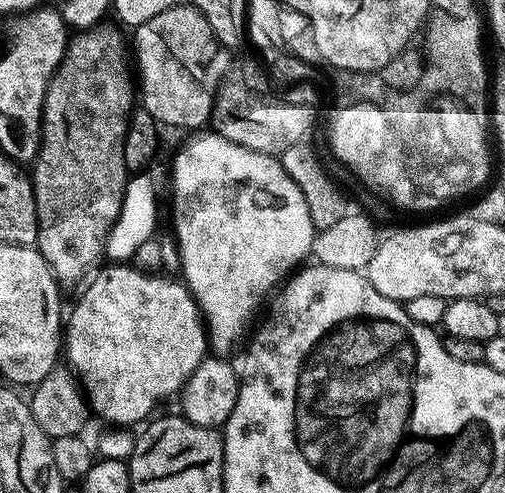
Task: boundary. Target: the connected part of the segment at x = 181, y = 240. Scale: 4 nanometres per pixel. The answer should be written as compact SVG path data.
M207 131L194 132L190 136L193 138L173 157L173 233L177 236L177 253L181 256L181 269L185 272L183 281L189 292L193 294L193 300L196 301L204 324L207 326L208 344L214 354L229 355L225 353L231 352L233 344L244 335L249 320L257 313L257 308L261 304L264 306L270 294L302 264L300 261L305 256L308 258L312 254L315 230L311 223L311 211L307 211L307 203L303 199L303 191L299 191L299 187L295 187L291 175L287 175L287 171L276 156L268 153L256 153L239 143L231 143L231 139L220 137L215 131L205 132Z

